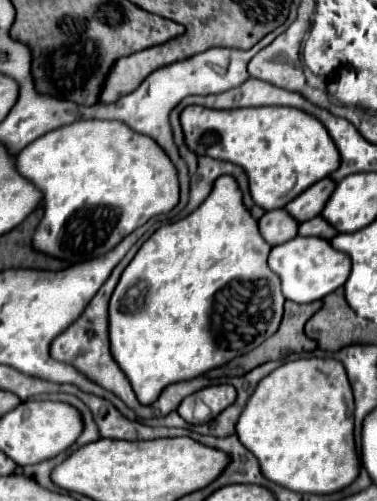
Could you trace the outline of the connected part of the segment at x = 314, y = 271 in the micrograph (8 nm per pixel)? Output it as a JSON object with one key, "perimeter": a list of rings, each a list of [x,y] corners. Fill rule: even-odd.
{"perimeter":[[[297,235],[289,243],[275,245],[269,255],[269,267],[281,275],[281,287],[285,289],[285,297],[295,303],[309,303],[323,299],[341,287],[351,273],[351,257],[333,249],[329,241],[317,237],[301,237]]]}

